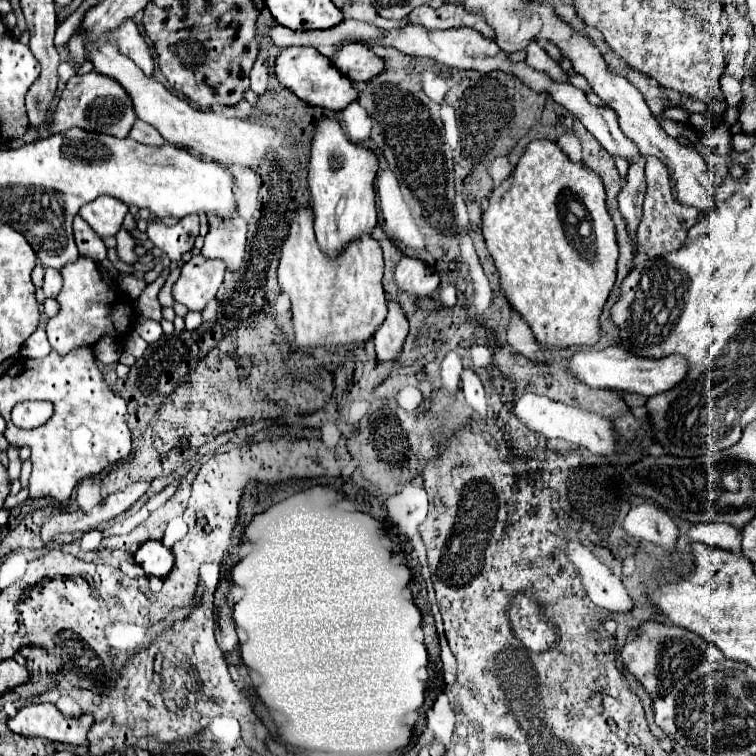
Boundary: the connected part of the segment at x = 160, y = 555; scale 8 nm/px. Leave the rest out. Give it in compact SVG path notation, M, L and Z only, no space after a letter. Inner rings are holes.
M147 541L135 553L135 563L145 571L147 577L165 579L173 569L173 553L165 549L161 541Z

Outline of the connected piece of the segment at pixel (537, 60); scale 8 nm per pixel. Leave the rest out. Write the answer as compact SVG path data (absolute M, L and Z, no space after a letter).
M531 41L527 45L527 57L525 57L525 63L537 71L543 71L547 73L553 81L557 83L569 83L569 75L559 67L559 63L555 63L535 41Z

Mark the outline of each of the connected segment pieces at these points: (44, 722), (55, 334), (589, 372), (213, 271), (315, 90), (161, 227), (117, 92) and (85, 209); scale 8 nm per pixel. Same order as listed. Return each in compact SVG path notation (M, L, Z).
M51 703L27 705L9 719L7 727L23 737L41 737L47 741L61 741L71 745L87 745L87 733L93 725L91 715L67 719Z
M79 257L75 263L69 263L61 269L63 275L63 289L57 295L59 313L47 321L47 337L51 347L65 355L67 351L75 347L87 347L97 343L103 335L111 337L125 337L125 333L131 329L131 315L133 315L133 303L129 297L121 293L121 307L117 301L117 283L103 279L99 273L99 267L93 259Z
M607 347L603 351L575 351L569 357L567 367L577 381L589 387L619 389L619 391L639 393L645 397L671 389L671 385L677 385L687 373L687 363L677 355L663 357L663 359L643 359L627 353L621 347Z
M193 257L181 267L181 275L173 285L175 301L183 303L189 311L203 311L215 299L223 283L225 265L219 259Z
M287 47L283 49L275 59L275 77L277 81L287 87L291 93L295 93L299 99L319 105L331 111L345 109L351 101L357 99L357 89L353 89L353 83L341 75L335 67L331 67L331 61L321 55L313 47Z
M191 215L175 225L149 219L145 233L171 261L179 261L181 255L193 247L193 239L199 235L199 217Z
M97 71L75 75L67 81L65 91L59 99L59 105L55 109L55 115L51 119L53 133L63 133L69 127L77 125L77 127L83 127L85 131L107 133L113 137L127 137L135 121L137 121L137 115L135 115L135 109L131 107L131 97L127 95L127 91L123 91L123 87L115 83L115 79L107 75L99 75Z
M99 197L81 207L79 215L91 225L99 237L113 237L127 213L127 205L115 197Z

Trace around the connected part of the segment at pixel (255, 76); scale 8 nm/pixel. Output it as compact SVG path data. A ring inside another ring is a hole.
M259 53L253 69L251 69L251 89L257 95L263 95L267 91L267 83L269 83L269 71L267 71L267 53Z

